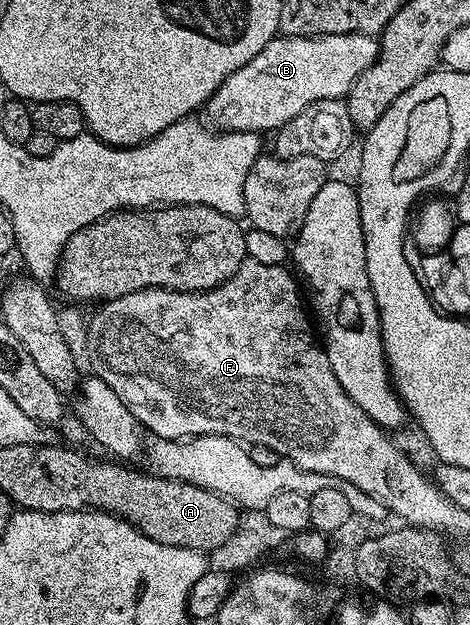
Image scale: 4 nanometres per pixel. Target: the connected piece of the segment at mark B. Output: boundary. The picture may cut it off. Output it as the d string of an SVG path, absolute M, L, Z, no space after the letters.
M334 34L316 38L277 36L272 42L265 44L265 48L261 48L261 52L257 52L257 56L249 60L249 64L237 68L237 72L229 75L217 88L217 92L213 92L205 107L208 118L206 121L220 132L232 130L262 135L263 130L277 131L285 124L289 124L289 120L293 120L297 112L309 108L309 104L317 100L346 99L357 76L361 76L365 68L373 65L378 56L379 43L370 34Z

